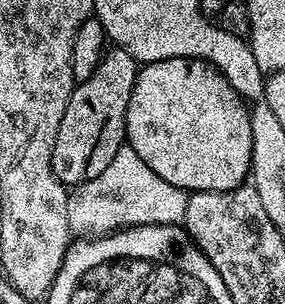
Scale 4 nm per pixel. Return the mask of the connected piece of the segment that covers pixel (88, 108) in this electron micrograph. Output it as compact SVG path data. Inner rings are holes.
M112 48L100 59L98 68L85 82L76 82L72 87L72 95L66 104L66 112L62 112L62 124L58 124L58 136L54 140L52 167L54 176L63 182L65 187L80 186L86 180L94 180L94 176L102 176L114 160L114 152L126 142L126 112L130 104L130 92L134 92L134 80L138 63L130 56L130 52Z

